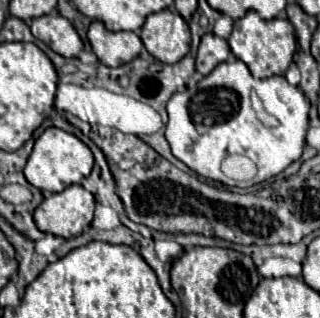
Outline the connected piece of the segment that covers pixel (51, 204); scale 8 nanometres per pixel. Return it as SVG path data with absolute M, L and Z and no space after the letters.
M73 184L41 202L35 210L35 224L41 232L49 232L59 238L73 238L91 226L93 212L93 194L79 184Z

